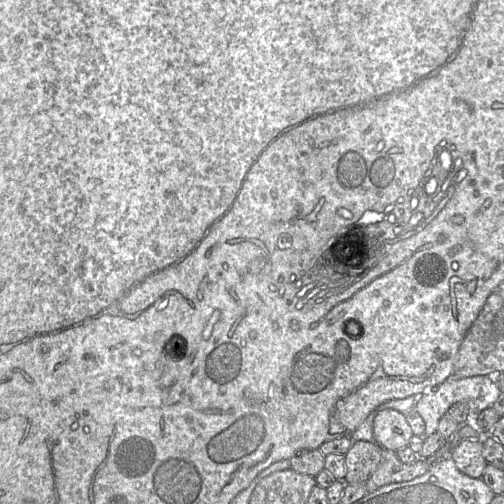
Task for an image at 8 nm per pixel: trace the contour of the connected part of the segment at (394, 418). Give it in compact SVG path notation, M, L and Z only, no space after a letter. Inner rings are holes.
M385 409L375 416L373 435L374 442L382 449L397 452L408 446L414 434L403 413Z

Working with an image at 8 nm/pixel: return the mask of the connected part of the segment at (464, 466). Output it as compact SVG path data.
M465 439L451 453L457 468L471 478L481 478L487 462L483 456L482 439Z

